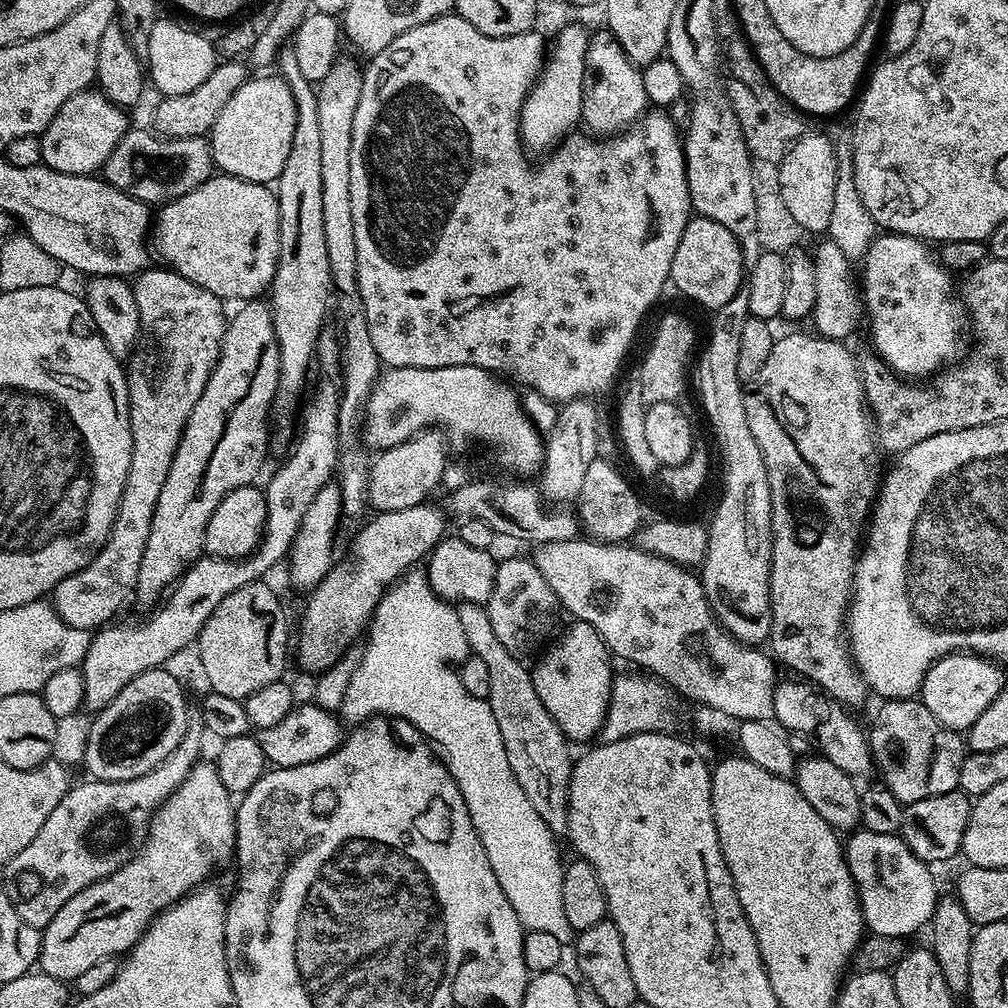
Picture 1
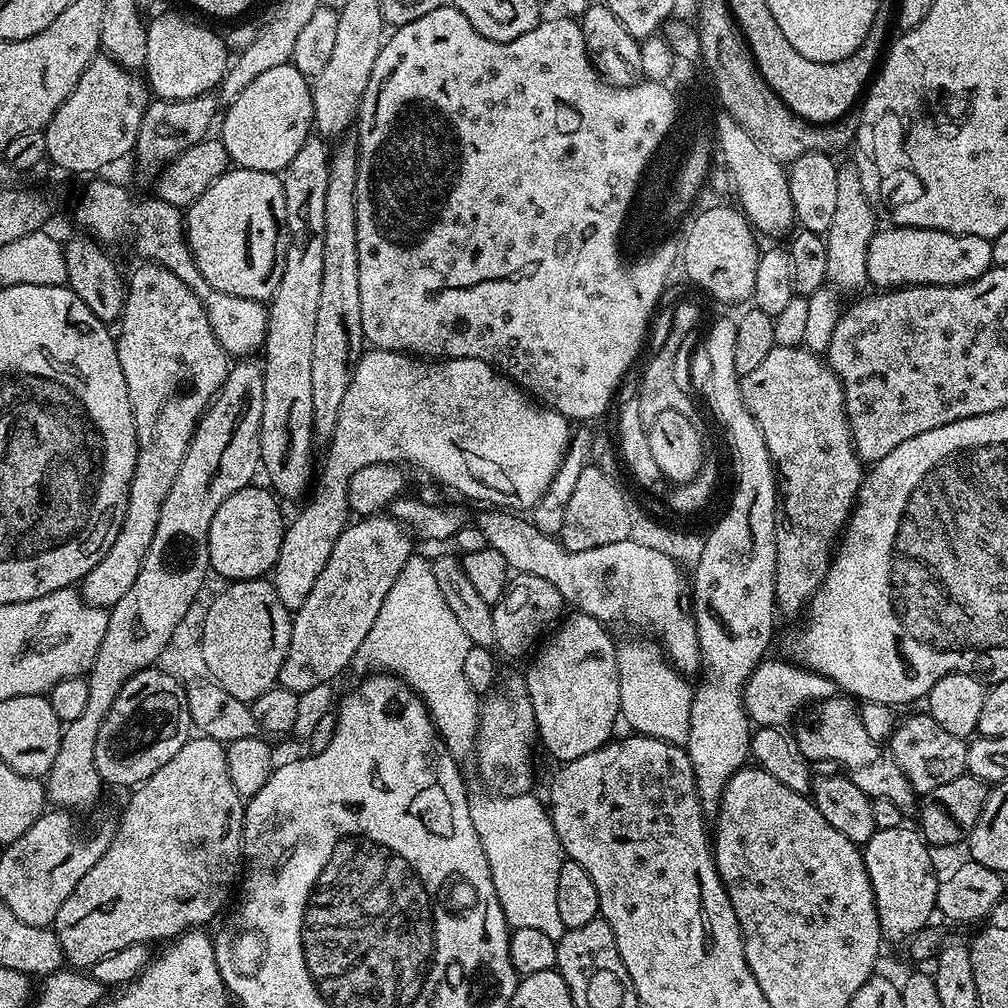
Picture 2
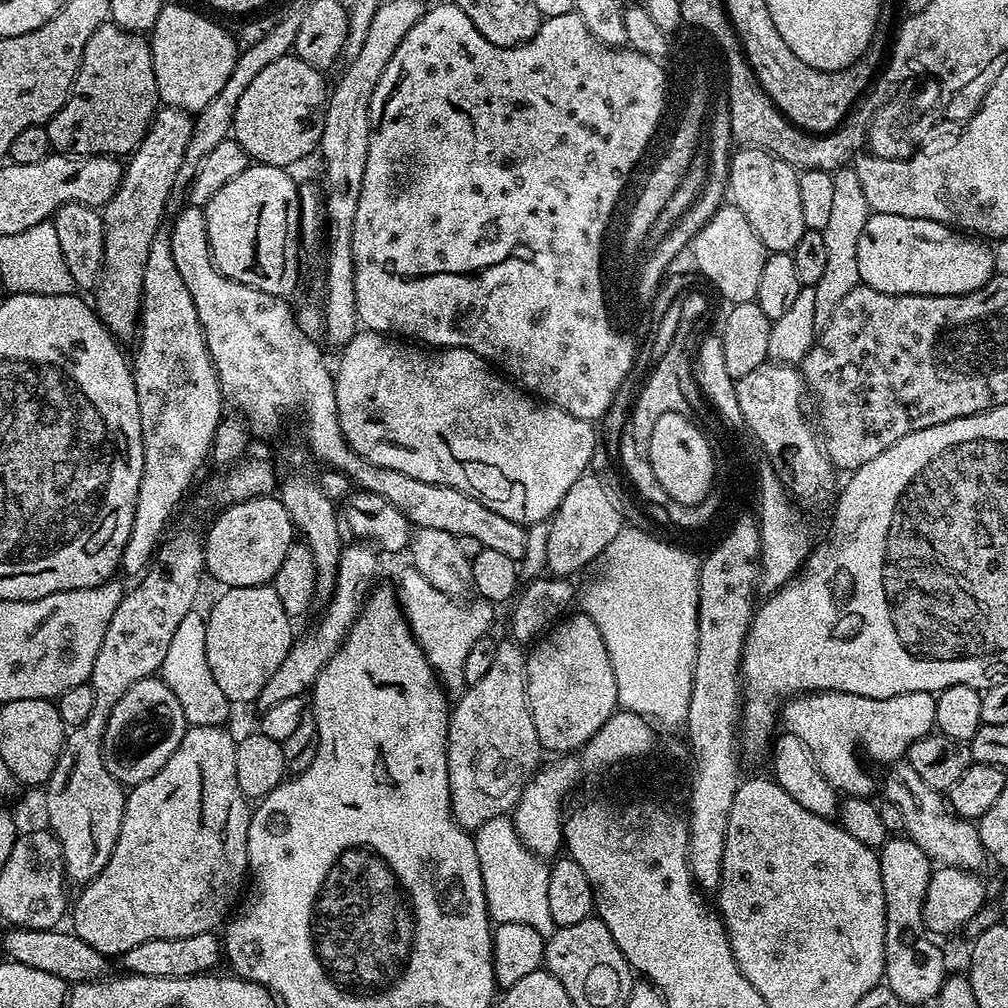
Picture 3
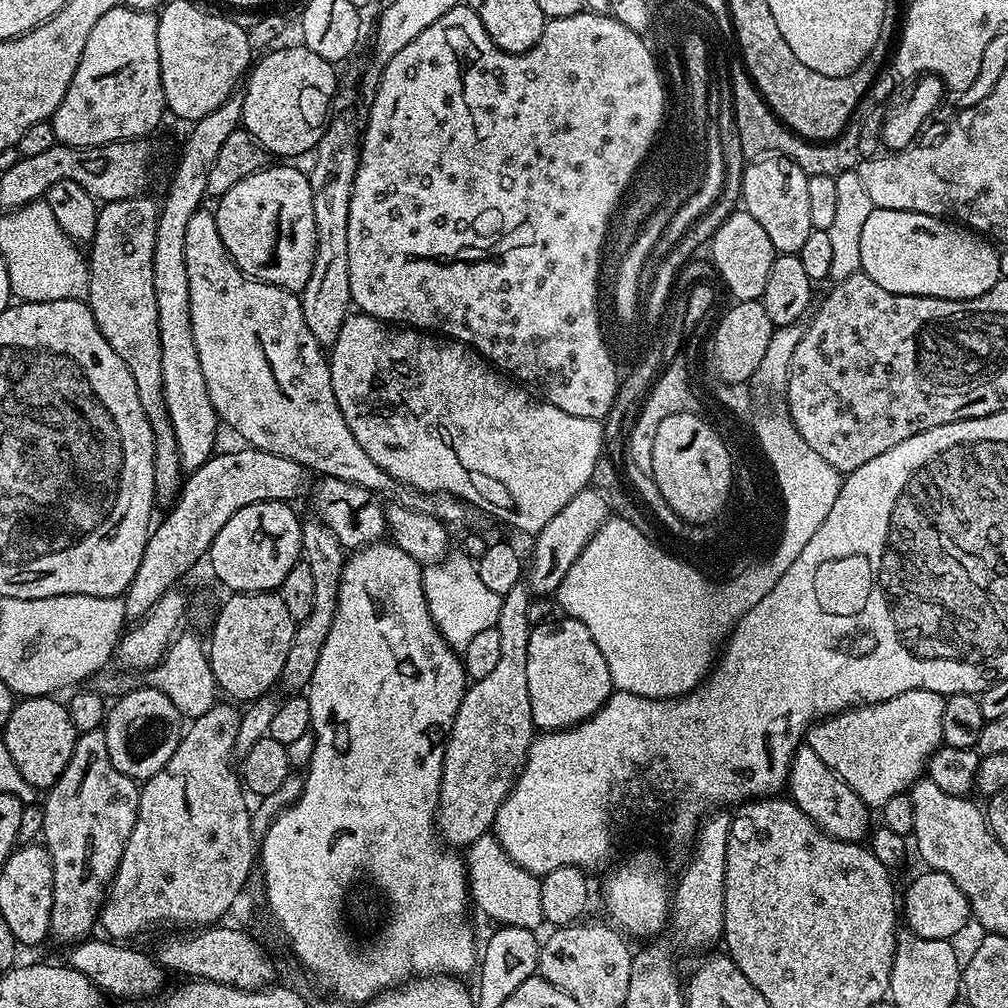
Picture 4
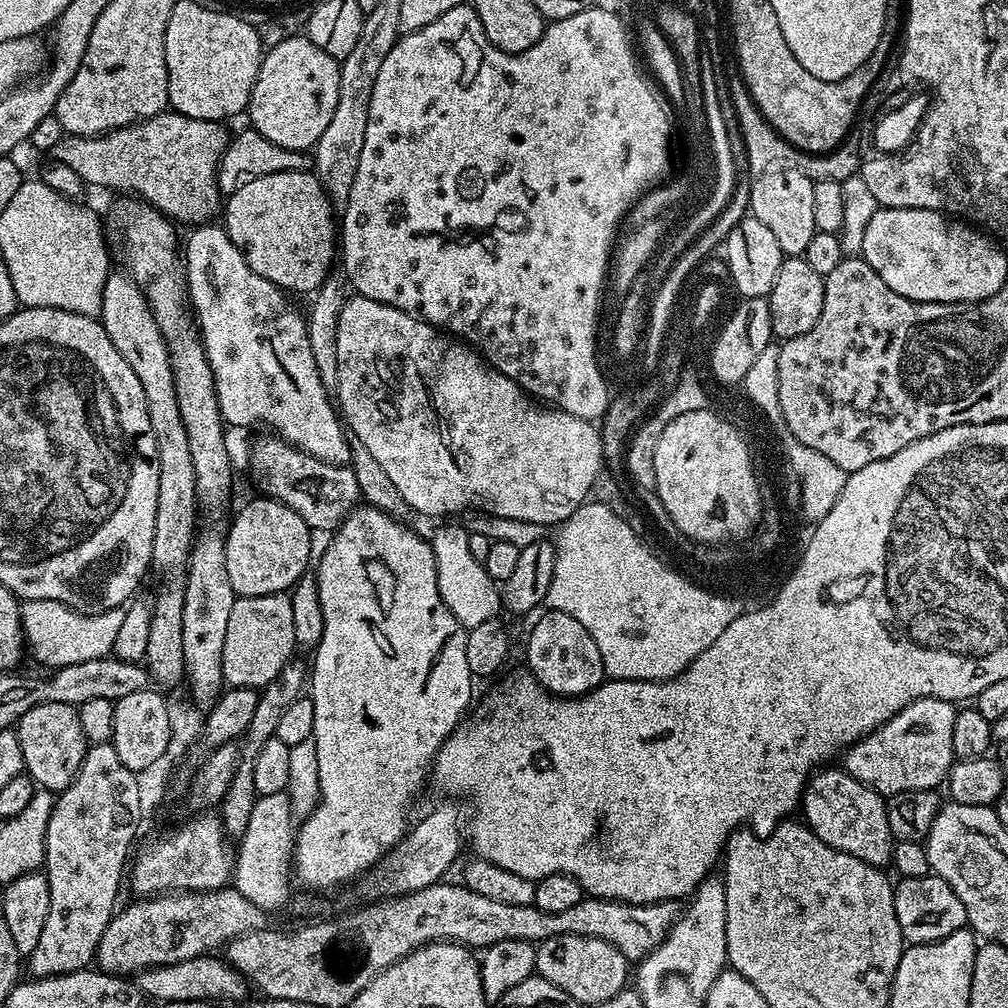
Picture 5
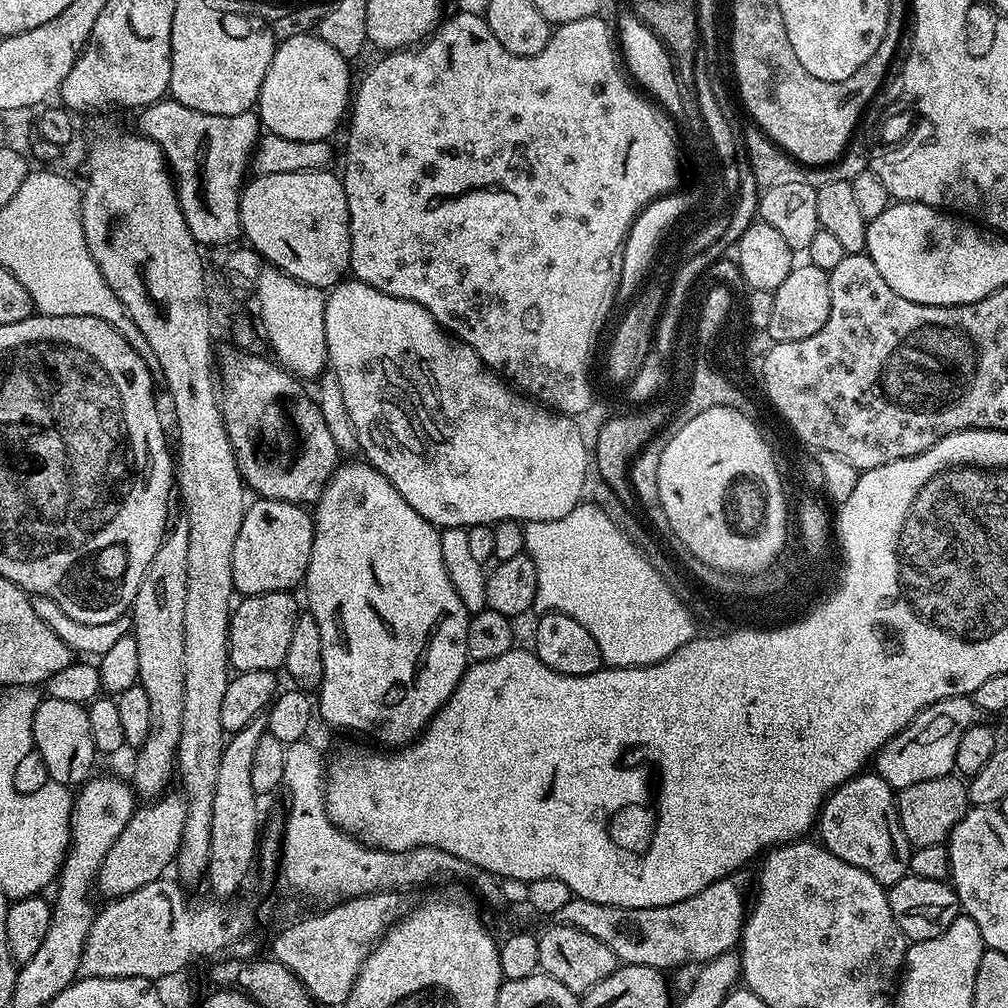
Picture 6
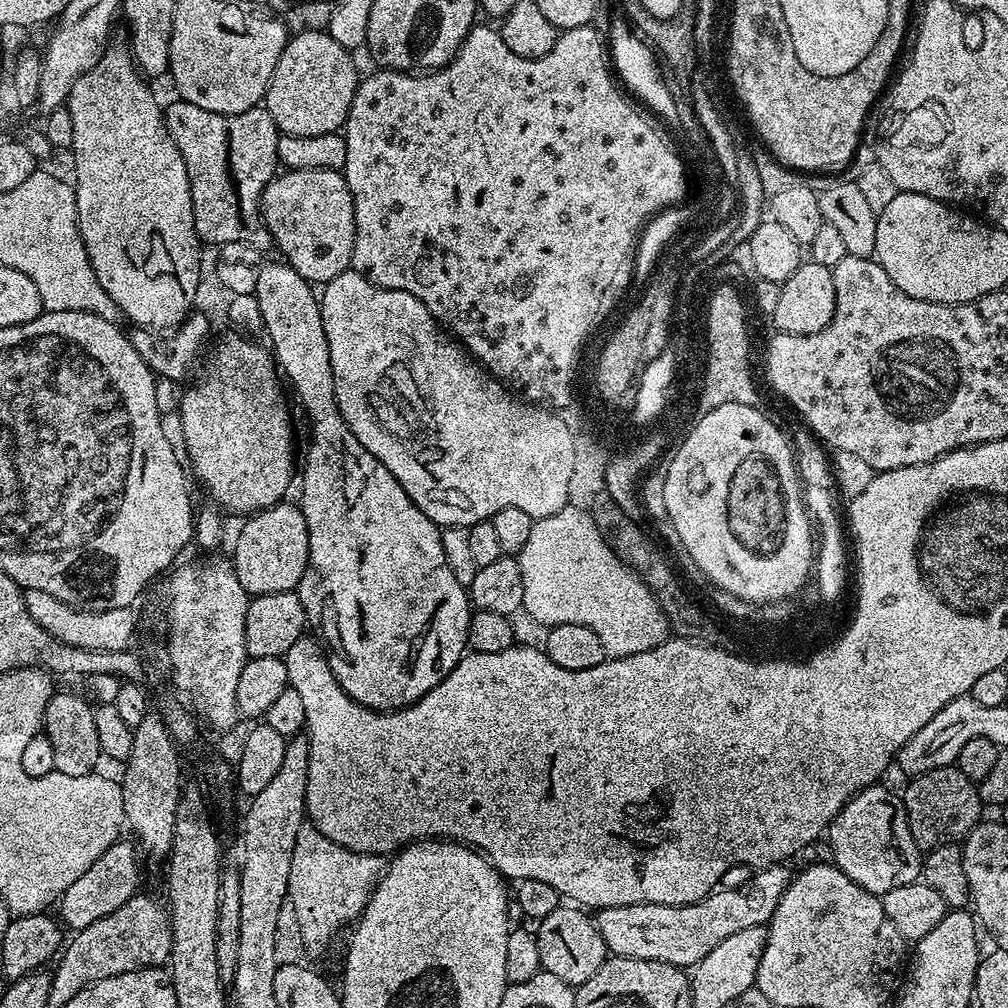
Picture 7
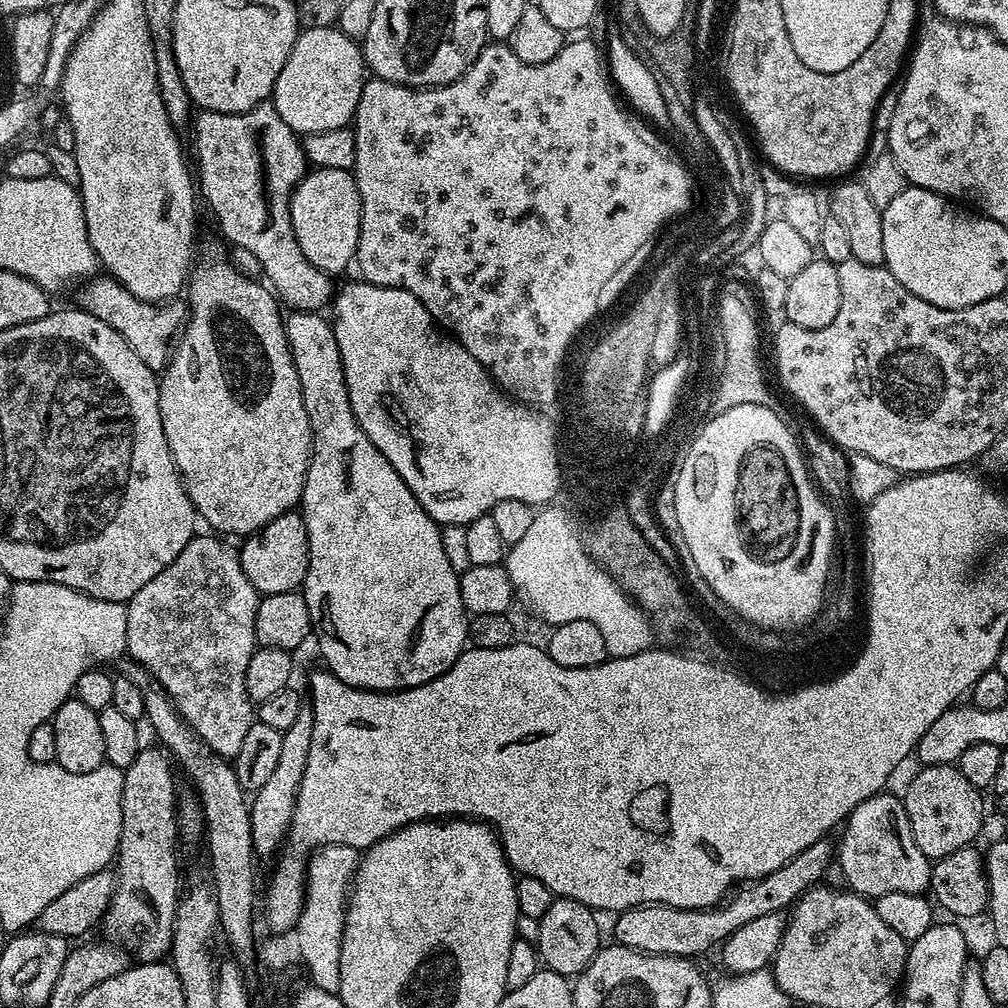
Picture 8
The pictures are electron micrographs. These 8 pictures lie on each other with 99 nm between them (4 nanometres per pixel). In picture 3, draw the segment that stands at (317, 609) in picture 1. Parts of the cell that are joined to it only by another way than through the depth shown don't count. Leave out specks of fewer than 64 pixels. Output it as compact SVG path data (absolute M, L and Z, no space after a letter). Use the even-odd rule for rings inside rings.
M352 542L345 547L340 555L340 565L336 575L336 589L326 602L328 608L324 612L324 617L316 624L313 632L308 632L304 637L297 639L292 648L286 654L282 666L274 670L274 675L266 686L262 686L262 694L254 701L254 708L257 713L270 710L270 706L275 706L278 702L283 702L286 698L304 696L316 683L318 674L330 662L330 658L340 649L340 643L348 636L352 629L352 624L356 616L360 613L361 607L366 599L366 587L364 584L373 583L372 575L376 572L376 556L371 552L373 549L364 542Z

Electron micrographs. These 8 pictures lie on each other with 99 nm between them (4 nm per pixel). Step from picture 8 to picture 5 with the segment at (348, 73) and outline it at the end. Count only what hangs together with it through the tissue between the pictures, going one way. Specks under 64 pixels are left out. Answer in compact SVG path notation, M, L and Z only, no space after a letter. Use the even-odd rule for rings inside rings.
M297 34L286 38L286 42L278 42L278 46L267 49L263 53L258 70L258 78L252 87L250 102L246 109L251 127L261 132L270 142L278 146L286 146L290 150L315 149L318 138L322 138L322 130L330 126L330 118L334 114L334 106L338 106L338 78L340 77L340 61L335 60L326 50L318 50L307 35Z

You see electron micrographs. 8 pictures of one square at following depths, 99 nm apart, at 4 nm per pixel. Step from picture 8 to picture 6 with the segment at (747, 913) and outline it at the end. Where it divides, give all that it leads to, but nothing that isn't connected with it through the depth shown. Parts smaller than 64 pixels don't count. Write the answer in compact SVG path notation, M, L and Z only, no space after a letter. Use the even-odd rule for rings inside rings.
M725 878L706 886L694 898L686 898L682 902L674 902L670 906L654 906L653 908L623 908L622 906L610 906L609 904L595 904L589 900L573 898L558 910L554 920L557 924L569 924L582 934L590 934L602 942L616 955L617 961L624 964L637 964L638 966L650 966L661 970L676 968L679 964L695 962L707 962L723 952L733 951L739 945L740 936L744 932L746 919L746 904L744 908L744 892L736 878Z

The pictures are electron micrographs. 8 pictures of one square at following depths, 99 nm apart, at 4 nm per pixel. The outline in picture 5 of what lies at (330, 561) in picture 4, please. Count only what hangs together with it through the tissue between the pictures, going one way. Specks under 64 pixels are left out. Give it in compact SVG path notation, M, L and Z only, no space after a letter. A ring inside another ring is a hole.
M293 658L280 671L278 678L274 678L274 682L270 682L259 693L260 701L258 706L254 706L254 718L250 718L250 726L245 730L240 744L240 761L236 764L233 777L230 778L230 786L218 805L220 825L224 828L225 837L239 838L243 834L243 830L246 829L250 810L253 810L257 800L257 794L254 790L254 758L258 758L258 750L262 750L262 746L266 746L270 737L276 735L278 721L282 718L283 712L289 708L290 702L305 695L306 681L309 676L309 665L303 664L299 658Z

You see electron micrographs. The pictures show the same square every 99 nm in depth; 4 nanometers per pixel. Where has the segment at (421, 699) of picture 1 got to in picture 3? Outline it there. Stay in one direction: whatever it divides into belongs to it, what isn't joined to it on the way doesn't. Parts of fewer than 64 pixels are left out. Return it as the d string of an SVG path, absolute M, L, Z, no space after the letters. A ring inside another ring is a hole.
M408 570L401 578L400 584L398 583L398 588L403 596L402 607L404 615L408 618L408 625L412 627L413 634L423 646L432 669L449 693L463 692L466 685L462 666L466 663L466 654L470 654L470 646L474 646L474 642L489 635L488 627L492 624L493 605L483 598L476 598L469 608L463 608L460 605L463 603L459 599L439 592L414 570ZM508 816L490 818L490 822L475 829L474 839L489 917L496 924L522 922L522 926L534 926L534 930L545 938L551 936L557 927L554 918L550 918L549 865L529 852L528 847L520 841L515 823Z

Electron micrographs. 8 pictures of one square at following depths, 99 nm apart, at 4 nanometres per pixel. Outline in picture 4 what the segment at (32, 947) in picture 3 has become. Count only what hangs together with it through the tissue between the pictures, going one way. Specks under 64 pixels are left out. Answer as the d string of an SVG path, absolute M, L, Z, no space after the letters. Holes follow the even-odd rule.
M85 938L69 947L67 967L78 970L78 974L86 974L95 988L109 997L126 996L136 1000L139 996L152 996L155 992L163 993L166 973L161 964L156 963L151 955L139 952L136 948L128 948L127 943L117 942L111 938L92 940Z

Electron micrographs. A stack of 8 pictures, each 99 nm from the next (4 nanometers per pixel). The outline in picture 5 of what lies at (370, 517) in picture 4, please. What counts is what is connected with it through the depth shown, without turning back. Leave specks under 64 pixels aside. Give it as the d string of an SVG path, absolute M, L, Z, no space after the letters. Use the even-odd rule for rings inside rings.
M275 434L260 435L264 436L258 437L248 452L248 468L253 482L264 491L261 493L269 500L290 506L317 533L335 532L362 500L358 478L354 478L351 466L322 462L322 458L306 454Z

